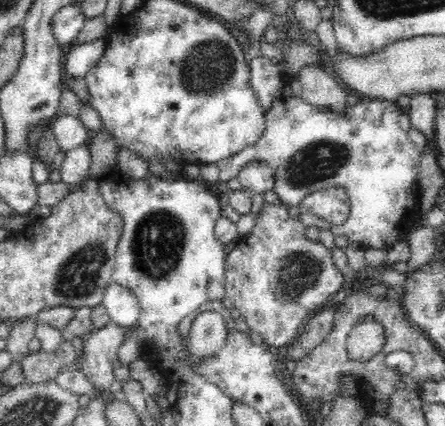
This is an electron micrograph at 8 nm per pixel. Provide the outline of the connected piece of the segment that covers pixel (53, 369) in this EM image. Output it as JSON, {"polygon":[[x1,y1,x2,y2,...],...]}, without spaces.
{"polygon":[[62,340,55,353,32,352,26,355,20,365,24,374,24,384,53,381,64,367,75,365,78,358,71,341]]}

